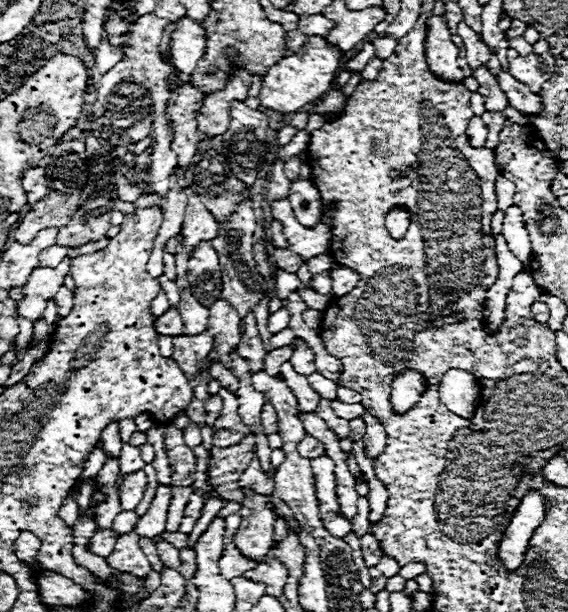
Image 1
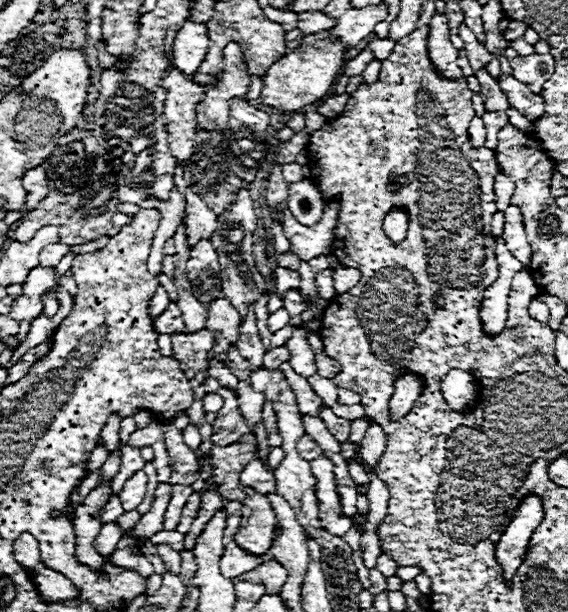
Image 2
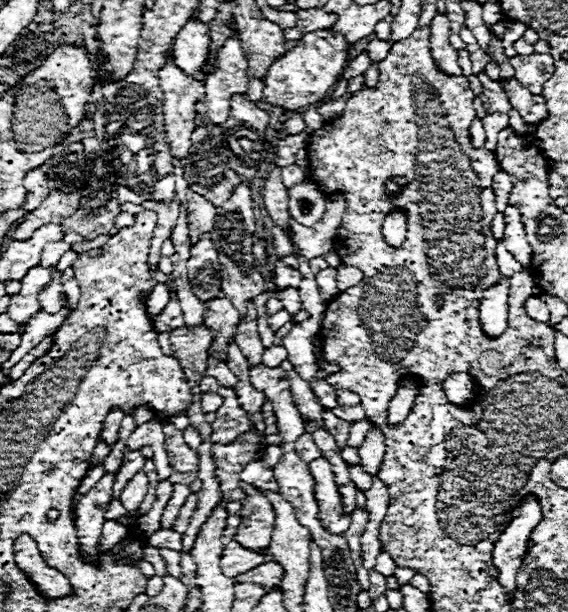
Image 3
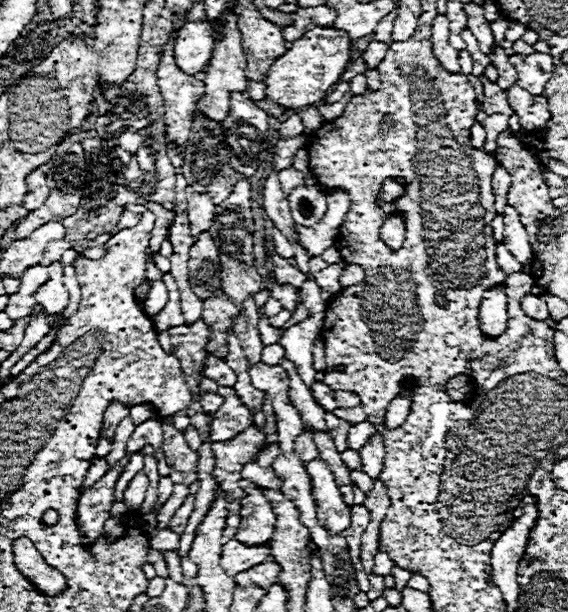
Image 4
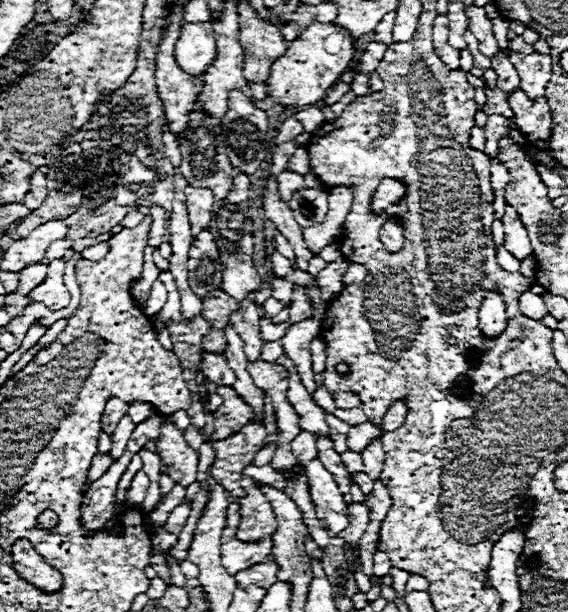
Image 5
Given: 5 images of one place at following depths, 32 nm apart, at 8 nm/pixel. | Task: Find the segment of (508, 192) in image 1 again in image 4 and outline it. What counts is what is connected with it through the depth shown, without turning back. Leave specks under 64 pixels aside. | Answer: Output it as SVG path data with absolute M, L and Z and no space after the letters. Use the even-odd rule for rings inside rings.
M496 164L496 170L492 174L492 188L494 188L494 196L496 196L496 202L494 202L496 214L502 214L504 208L508 206L508 202L506 202L508 186L510 186L510 174L500 164Z

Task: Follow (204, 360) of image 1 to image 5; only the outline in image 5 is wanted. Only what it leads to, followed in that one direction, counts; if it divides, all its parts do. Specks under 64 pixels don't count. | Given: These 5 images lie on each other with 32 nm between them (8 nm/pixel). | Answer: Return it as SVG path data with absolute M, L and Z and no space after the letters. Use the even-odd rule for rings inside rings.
M198 314L192 320L182 320L178 324L168 322L168 332L172 336L172 352L180 358L180 366L186 372L196 372L202 360L202 338L210 330L208 322Z

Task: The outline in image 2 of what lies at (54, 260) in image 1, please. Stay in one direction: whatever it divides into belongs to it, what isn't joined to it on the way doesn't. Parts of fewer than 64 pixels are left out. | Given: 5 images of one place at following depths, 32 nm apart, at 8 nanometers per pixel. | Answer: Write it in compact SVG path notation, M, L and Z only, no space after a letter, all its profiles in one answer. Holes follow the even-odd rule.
M50 244L44 248L44 252L40 254L40 266L56 266L60 262L60 258L70 250L68 244Z

